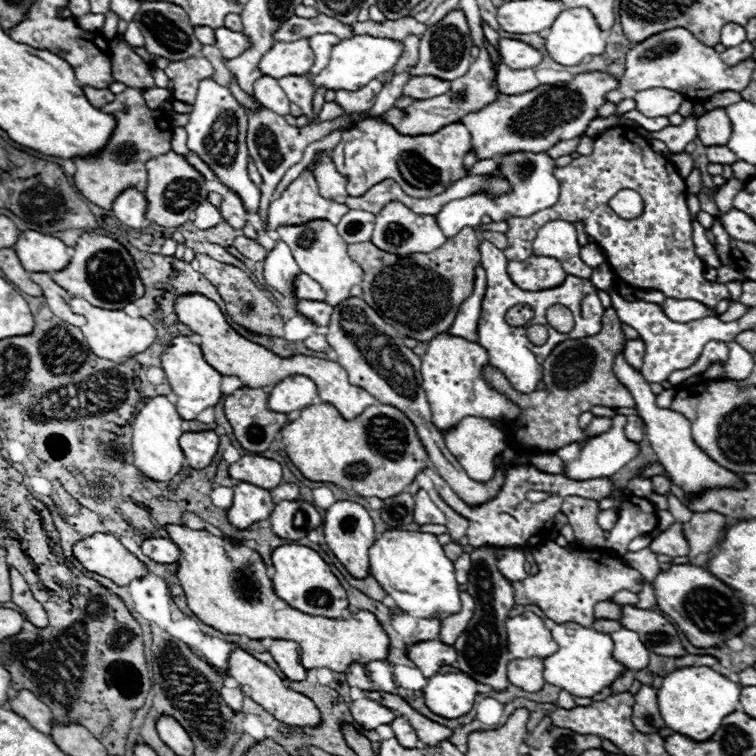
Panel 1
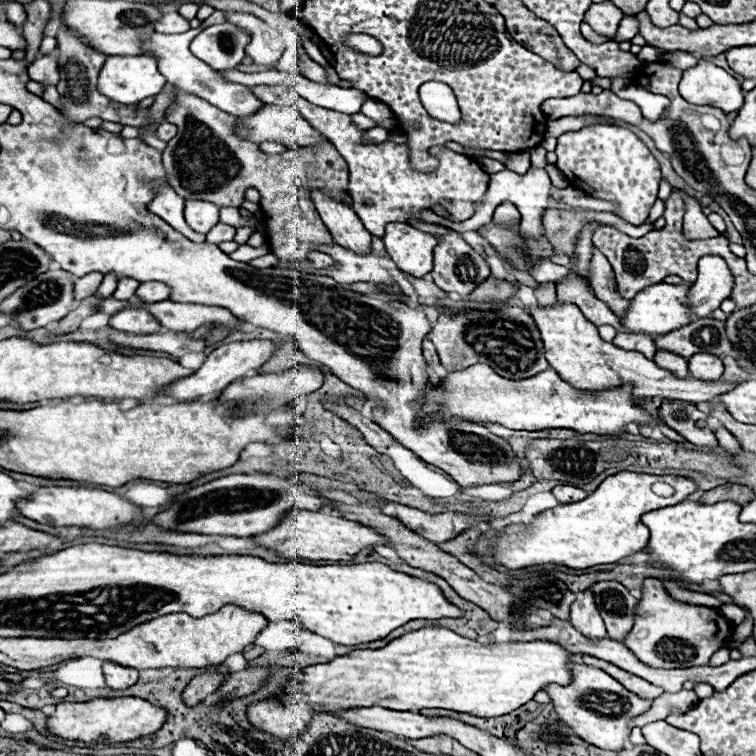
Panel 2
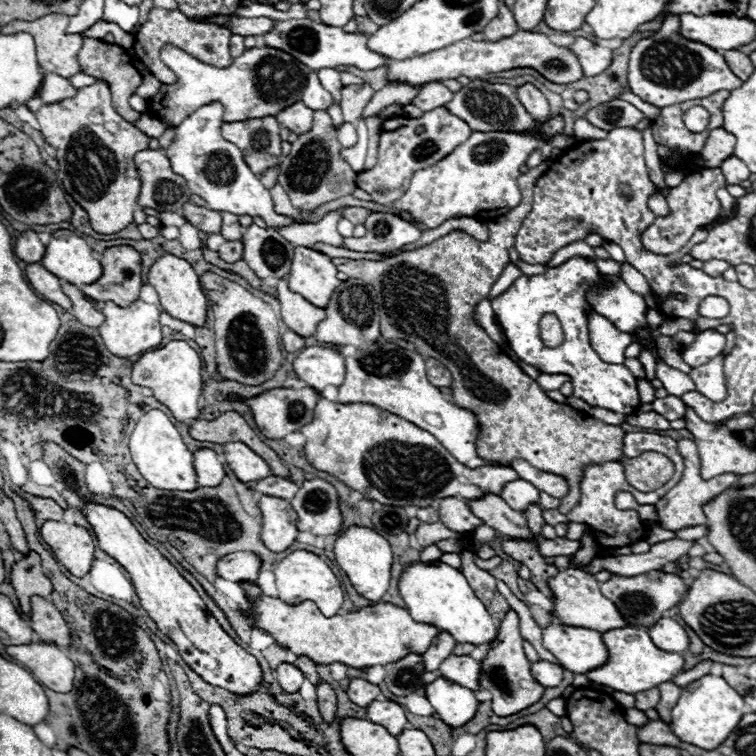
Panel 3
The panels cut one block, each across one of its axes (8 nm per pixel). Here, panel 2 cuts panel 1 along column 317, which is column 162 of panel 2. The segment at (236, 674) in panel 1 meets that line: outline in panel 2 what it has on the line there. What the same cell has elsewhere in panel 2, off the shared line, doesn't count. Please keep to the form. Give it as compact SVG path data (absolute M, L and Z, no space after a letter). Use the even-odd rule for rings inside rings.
M128 696L128 698L92 698L88 702L60 702L56 706L56 712L52 716L48 716L48 730L60 738L68 738L68 740L84 740L84 742L126 742L126 740L136 740L140 736L152 734L156 732L166 718L166 710L160 706L154 706L152 702L144 700L144 698L136 698L136 696Z

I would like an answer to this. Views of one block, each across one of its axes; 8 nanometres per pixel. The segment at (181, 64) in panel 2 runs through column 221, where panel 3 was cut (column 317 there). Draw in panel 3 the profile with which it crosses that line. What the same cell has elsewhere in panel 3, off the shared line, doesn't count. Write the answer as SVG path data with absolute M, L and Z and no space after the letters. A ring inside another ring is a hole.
M312 72L308 76L308 84L306 84L306 90L304 90L304 96L302 96L302 102L312 108L312 110L326 110L330 104L332 104L332 96L322 88L316 72Z

